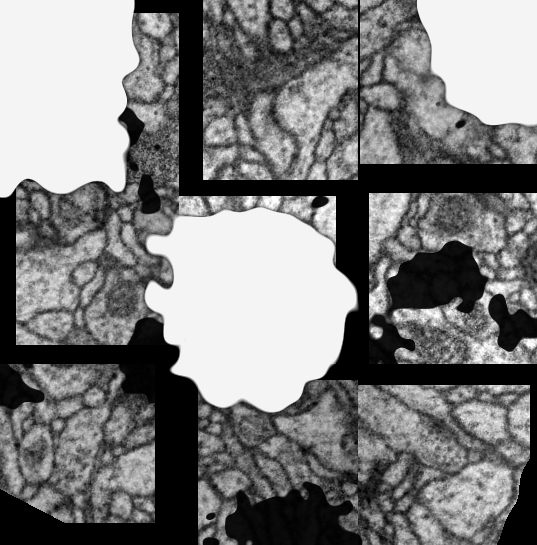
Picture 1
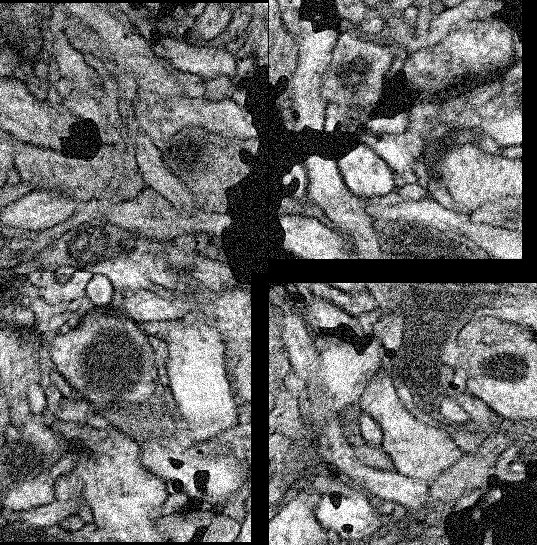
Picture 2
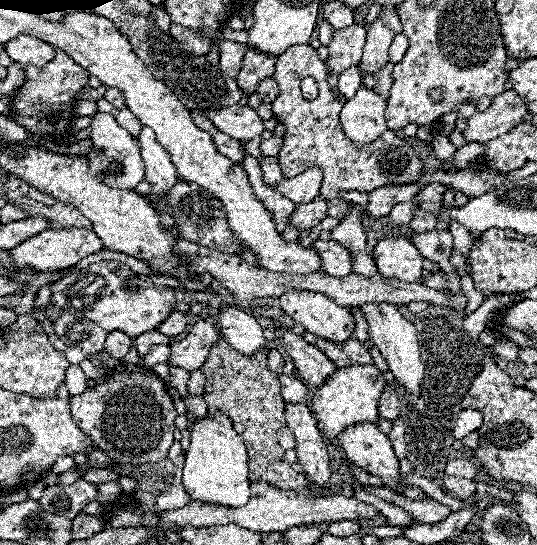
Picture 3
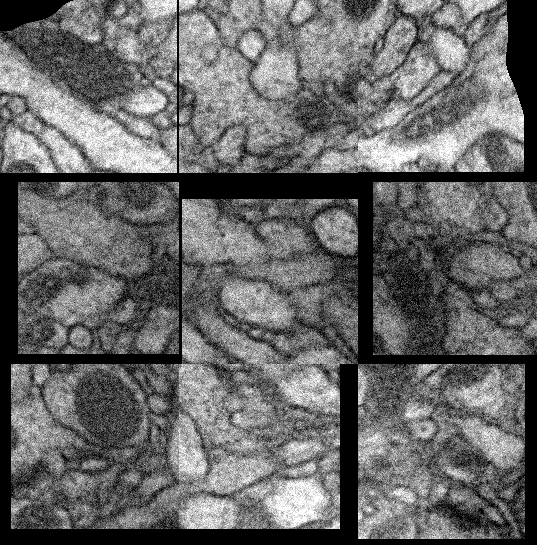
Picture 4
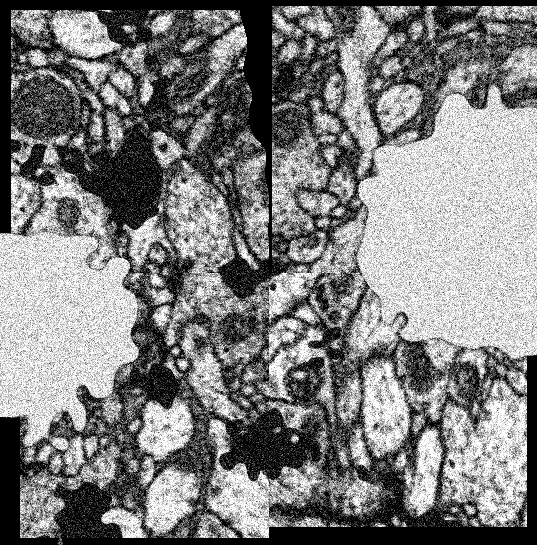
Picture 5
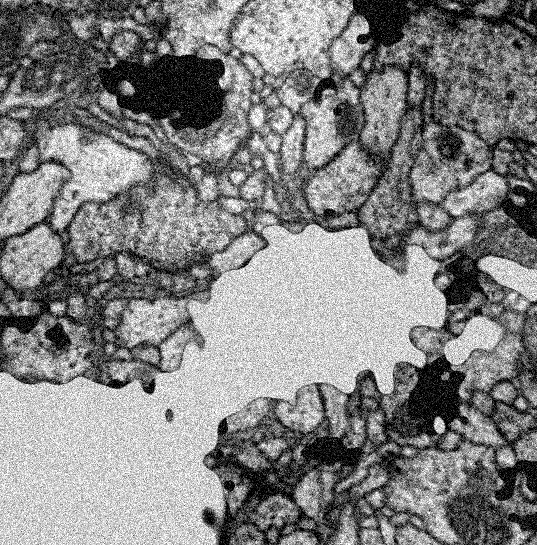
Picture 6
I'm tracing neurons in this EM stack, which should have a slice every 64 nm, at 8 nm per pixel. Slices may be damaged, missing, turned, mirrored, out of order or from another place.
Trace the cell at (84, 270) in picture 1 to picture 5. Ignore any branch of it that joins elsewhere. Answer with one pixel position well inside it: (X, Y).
(332, 91)

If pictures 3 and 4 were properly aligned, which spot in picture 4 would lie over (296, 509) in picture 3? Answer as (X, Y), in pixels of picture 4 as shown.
(255, 464)

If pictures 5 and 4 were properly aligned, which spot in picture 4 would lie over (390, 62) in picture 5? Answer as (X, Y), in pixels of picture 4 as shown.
(389, 189)

